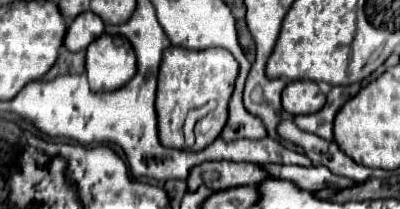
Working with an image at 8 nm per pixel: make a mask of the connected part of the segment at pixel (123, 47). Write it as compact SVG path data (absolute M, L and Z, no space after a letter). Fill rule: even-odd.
M103 33L87 47L85 73L95 93L117 91L137 73L137 57L125 37Z

